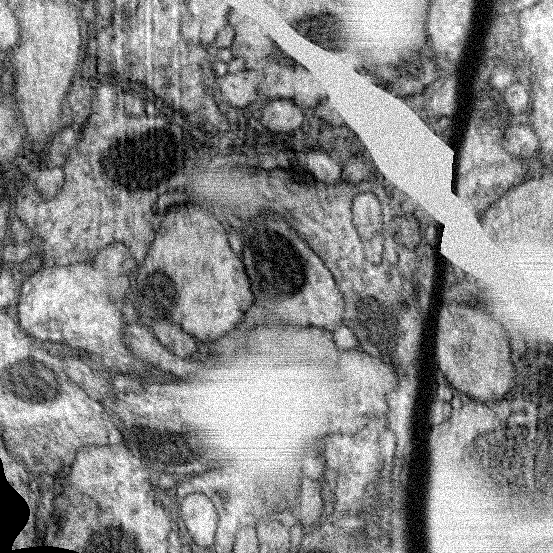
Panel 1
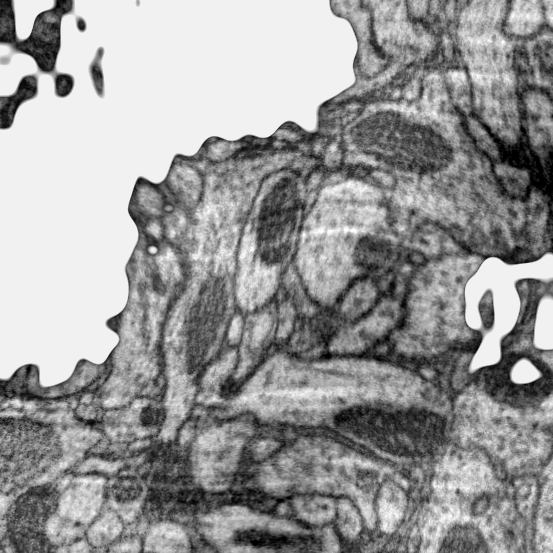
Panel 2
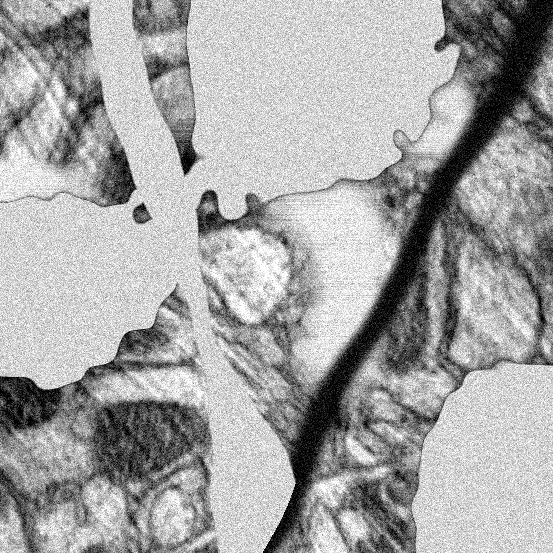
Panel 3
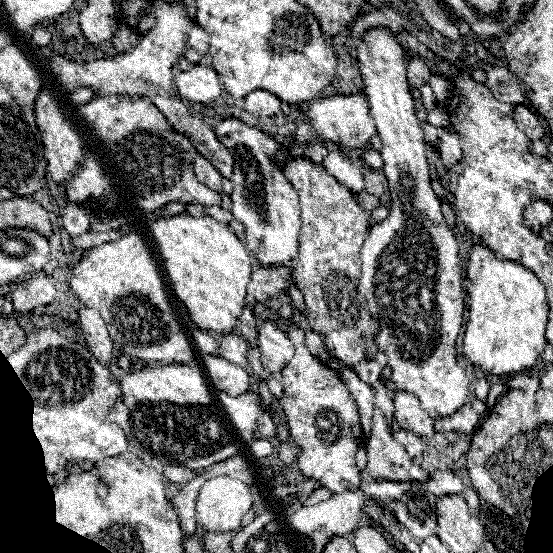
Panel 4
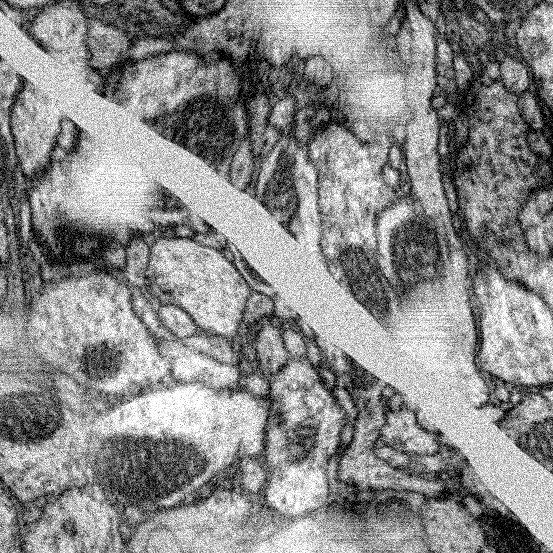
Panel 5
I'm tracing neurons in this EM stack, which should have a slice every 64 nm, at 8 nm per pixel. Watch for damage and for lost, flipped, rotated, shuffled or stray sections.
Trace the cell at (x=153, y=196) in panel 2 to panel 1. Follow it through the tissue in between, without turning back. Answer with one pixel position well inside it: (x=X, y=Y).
(x=409, y=234)

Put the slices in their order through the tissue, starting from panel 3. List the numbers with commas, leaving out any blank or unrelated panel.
3, 4, 5, 2, 1

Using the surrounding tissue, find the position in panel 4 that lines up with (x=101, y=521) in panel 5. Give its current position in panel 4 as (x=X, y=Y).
(x=141, y=486)

